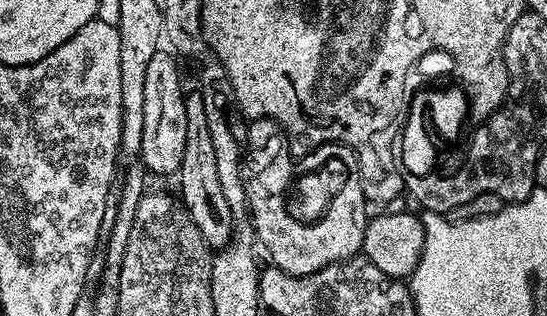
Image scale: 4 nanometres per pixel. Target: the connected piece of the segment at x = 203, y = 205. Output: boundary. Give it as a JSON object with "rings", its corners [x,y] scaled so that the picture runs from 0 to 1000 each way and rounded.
{"rings":[[[367,294],[340,297],[340,351],[344,354],[344,434],[336,440],[336,506],[329,519],[322,573],[333,598],[329,636],[347,674],[351,709],[366,722],[366,747],[388,785],[404,785],[428,737],[428,699],[410,633],[410,604],[402,595],[402,570],[395,547],[395,491],[388,459],[388,430],[380,421],[380,389],[373,358],[373,316]]]}

